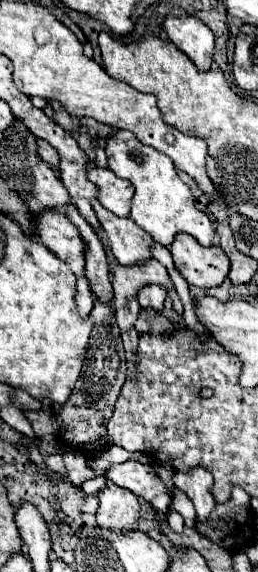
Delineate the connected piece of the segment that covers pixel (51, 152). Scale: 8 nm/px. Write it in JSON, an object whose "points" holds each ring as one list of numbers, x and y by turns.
{"points":[[39,139,39,141,37,141,37,151,39,151,39,155,41,155,53,169,59,169,59,155,57,155,57,151,55,151,47,141]]}

